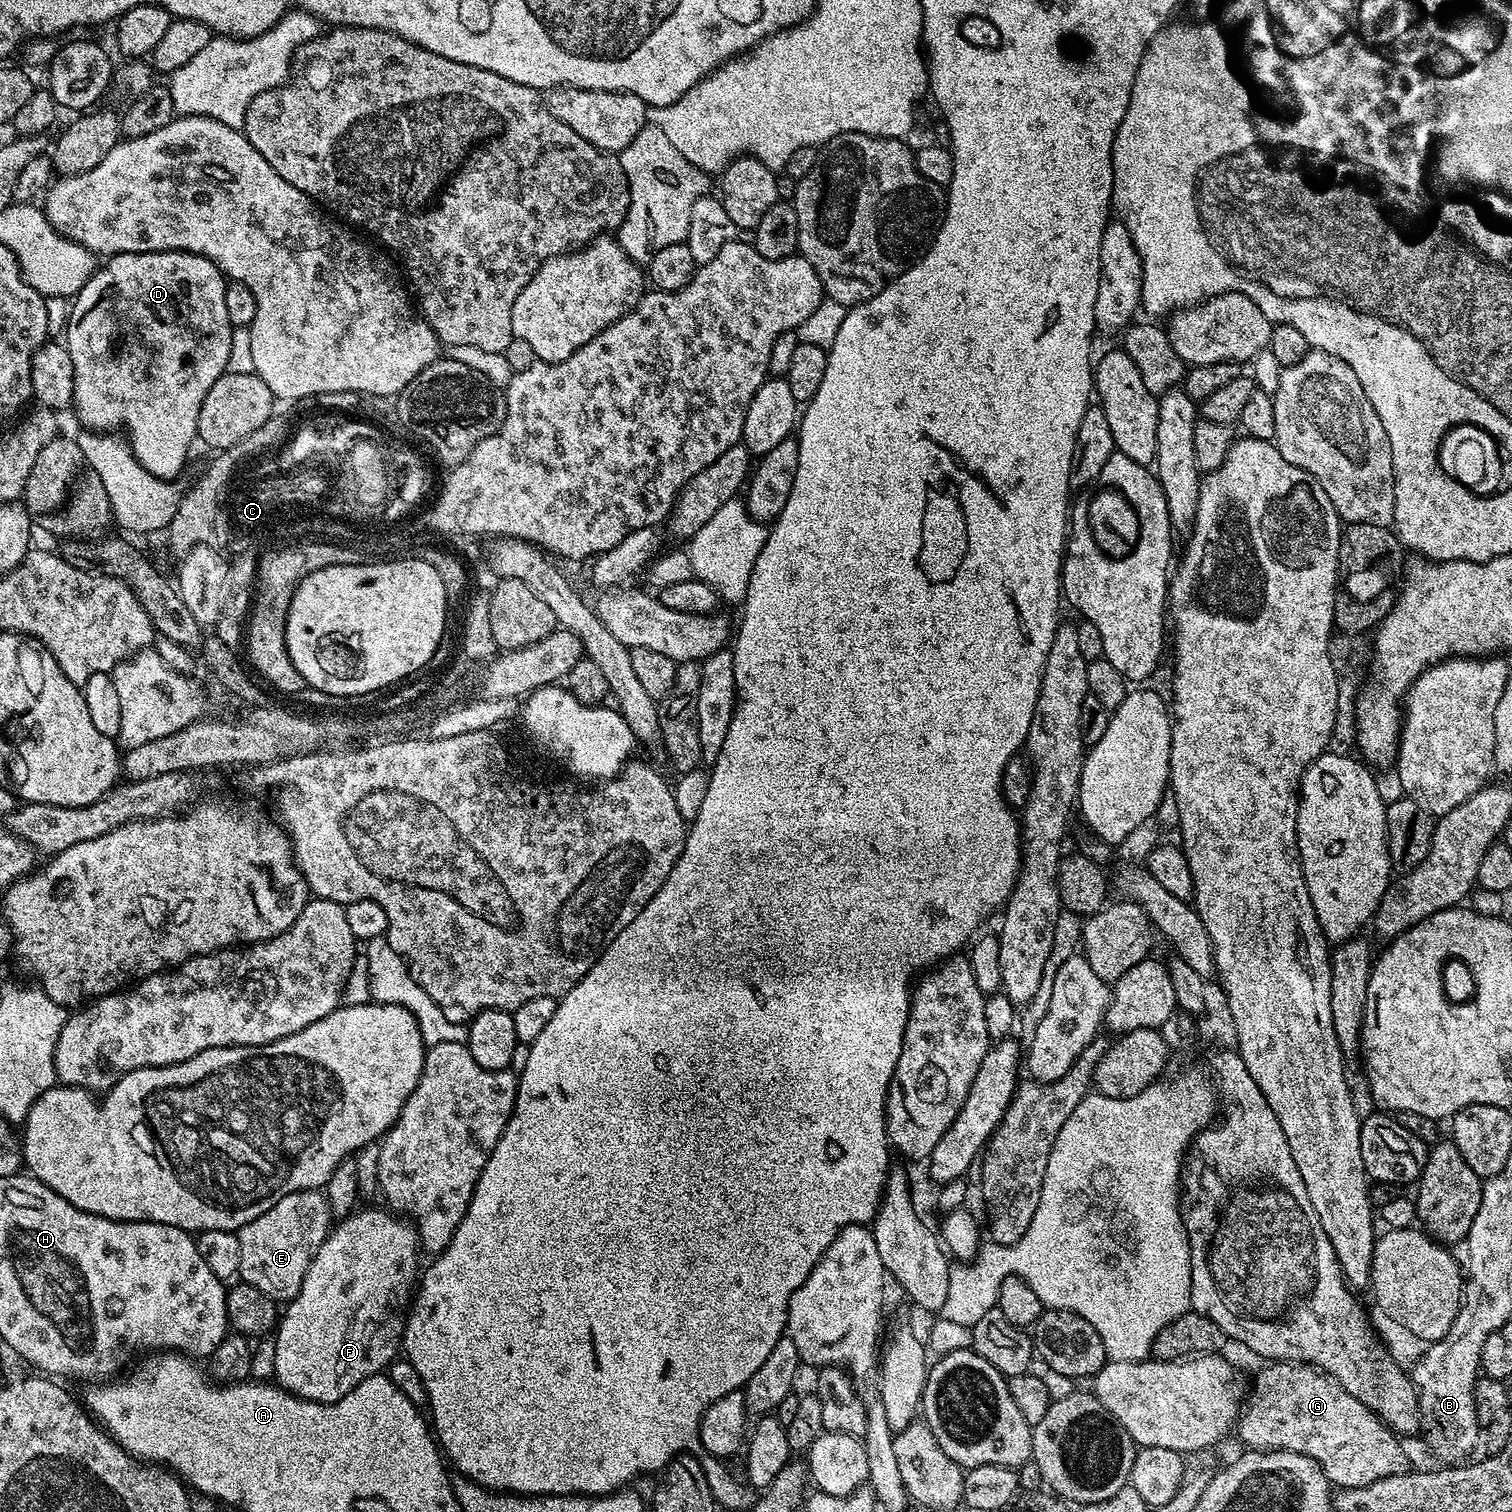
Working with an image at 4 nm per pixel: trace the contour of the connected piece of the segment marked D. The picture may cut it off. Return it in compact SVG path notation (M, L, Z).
M131 252L107 257L82 286L82 290L71 301L72 313L68 316L68 340L66 347L74 362L74 413L81 420L85 429L122 430L128 428L127 439L137 459L158 479L175 481L184 468L184 459L192 448L192 440L197 439L198 410L202 410L202 398L210 394L210 386L228 371L230 358L230 338L232 323L226 310L226 286L229 281L210 258L193 252Z

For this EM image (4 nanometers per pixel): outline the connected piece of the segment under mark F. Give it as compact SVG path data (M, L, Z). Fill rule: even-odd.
M364 1208L353 1211L351 1214L343 1217L329 1231L327 1238L322 1242L318 1254L310 1262L310 1270L306 1270L306 1278L302 1278L302 1290L292 1300L287 1301L285 1310L279 1317L278 1323L274 1329L274 1339L276 1349L274 1350L274 1380L280 1387L291 1392L293 1396L300 1396L303 1400L317 1400L320 1404L333 1404L338 1402L358 1382L362 1382L371 1376L379 1376L387 1369L393 1360L397 1359L398 1353L402 1348L404 1338L404 1321L408 1315L410 1301L414 1296L414 1285L418 1280L418 1268L416 1272L416 1248L418 1249L418 1233L411 1223L403 1215L397 1214L391 1210L380 1208Z

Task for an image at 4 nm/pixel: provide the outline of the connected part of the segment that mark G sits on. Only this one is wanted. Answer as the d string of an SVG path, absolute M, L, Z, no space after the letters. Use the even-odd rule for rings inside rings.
M1268 1362L1263 1365L1265 1368L1256 1376L1256 1381L1251 1381L1250 1391L1246 1396L1246 1403L1243 1405L1238 1421L1238 1432L1240 1428L1240 1440L1245 1445L1245 1449L1254 1452L1293 1452L1294 1454L1306 1454L1306 1458L1310 1458L1314 1462L1318 1462L1318 1466L1326 1474L1328 1483L1337 1489L1361 1488L1362 1486L1370 1486L1370 1482L1378 1482L1387 1476L1397 1476L1409 1467L1408 1456L1404 1453L1404 1448L1400 1445L1401 1437L1393 1432L1380 1417L1375 1416L1369 1408L1362 1402L1358 1402L1358 1398L1354 1398L1354 1394L1346 1394L1346 1390L1342 1390L1342 1386L1333 1376L1326 1375L1325 1372L1319 1372L1317 1368L1312 1368L1308 1364L1290 1364L1287 1362Z

